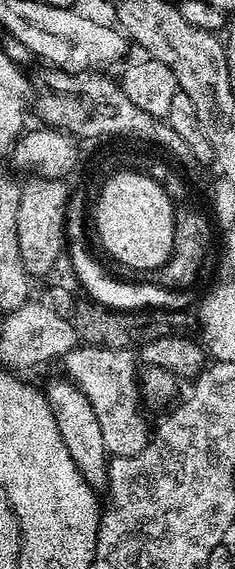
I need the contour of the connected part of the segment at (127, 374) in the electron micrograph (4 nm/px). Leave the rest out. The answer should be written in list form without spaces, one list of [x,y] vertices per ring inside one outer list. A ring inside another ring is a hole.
[[[78,345],[62,360],[63,374],[80,388],[98,417],[107,454],[118,459],[142,453],[150,438],[150,423],[148,427],[137,383],[138,359],[132,355],[135,354],[131,350]]]

